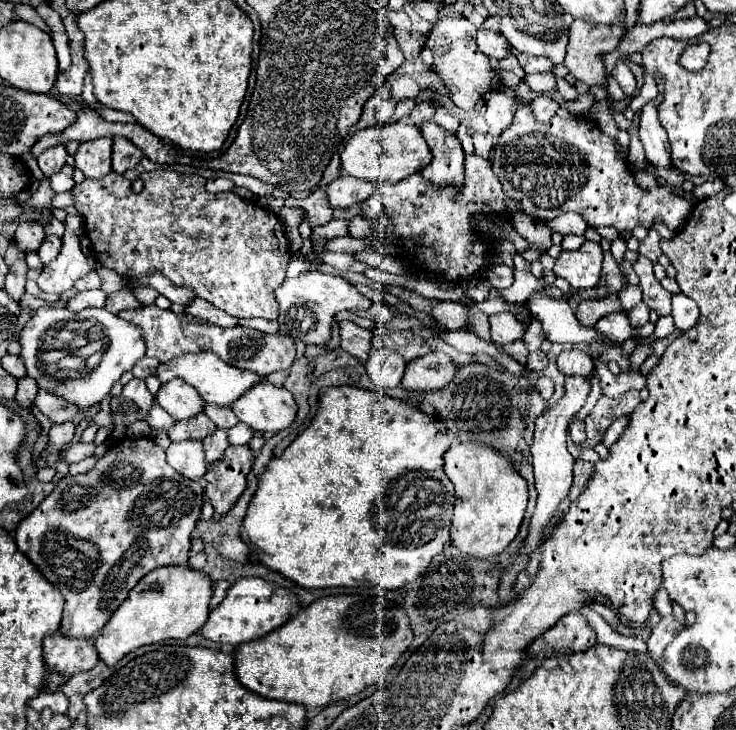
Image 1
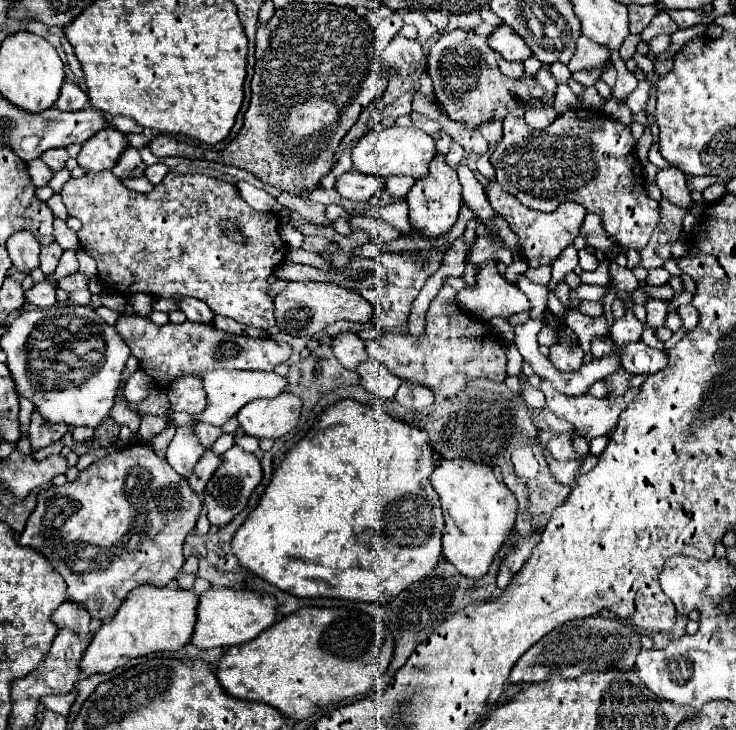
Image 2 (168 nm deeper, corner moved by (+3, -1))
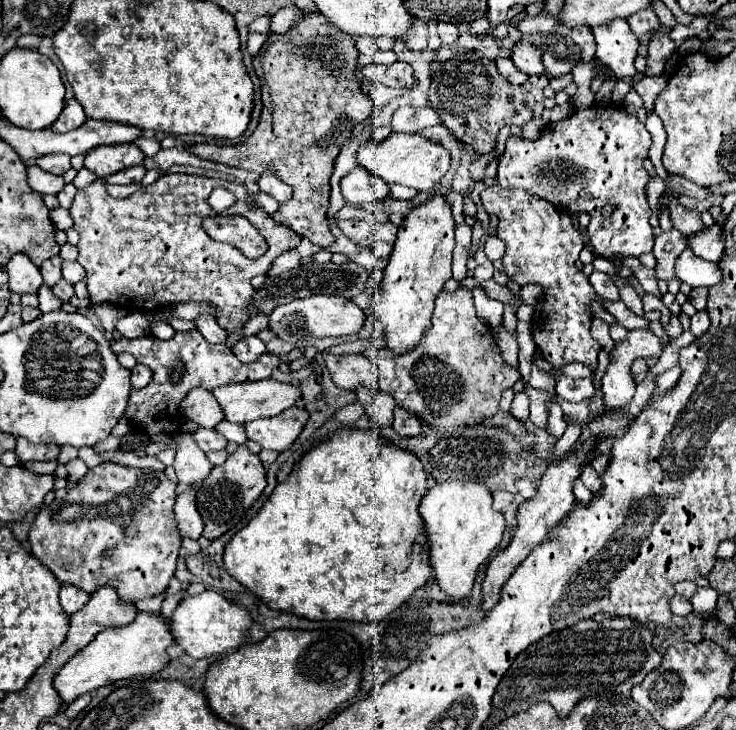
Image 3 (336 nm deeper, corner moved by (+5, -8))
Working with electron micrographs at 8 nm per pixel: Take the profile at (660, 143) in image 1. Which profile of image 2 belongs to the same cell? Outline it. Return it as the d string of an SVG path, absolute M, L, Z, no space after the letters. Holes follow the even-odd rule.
M671 166L671 168L659 170L657 176L655 176L655 182L661 188L663 196L667 196L673 204L683 206L683 208L689 208L693 204L689 190L687 190L687 184L685 184L687 178L679 168Z

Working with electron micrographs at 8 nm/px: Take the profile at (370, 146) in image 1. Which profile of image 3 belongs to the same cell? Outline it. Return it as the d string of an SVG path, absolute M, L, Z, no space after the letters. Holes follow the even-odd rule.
M391 133L381 143L363 143L357 151L359 165L375 171L385 183L399 183L417 191L431 191L449 169L451 153L419 133Z

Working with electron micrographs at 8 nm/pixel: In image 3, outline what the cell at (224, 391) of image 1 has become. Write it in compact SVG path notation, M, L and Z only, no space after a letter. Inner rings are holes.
M265 379L265 381L251 381L251 383L235 383L229 387L217 387L213 391L217 403L225 411L225 419L231 423L247 423L259 417L275 417L281 411L293 407L301 399L301 391L291 385L291 383L279 383L275 379Z

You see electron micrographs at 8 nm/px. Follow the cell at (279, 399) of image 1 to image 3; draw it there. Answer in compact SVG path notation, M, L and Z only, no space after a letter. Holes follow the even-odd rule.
M291 407L273 419L255 419L253 423L245 423L247 437L259 443L263 449L285 451L293 445L293 441L303 431L309 413L303 407Z

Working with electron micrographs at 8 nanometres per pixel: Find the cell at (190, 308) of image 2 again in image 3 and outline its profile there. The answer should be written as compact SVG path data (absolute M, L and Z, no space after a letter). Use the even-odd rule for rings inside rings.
M201 315L201 319L195 321L199 327L199 333L209 341L209 343L225 343L227 341L227 331L217 323L215 317L211 315Z

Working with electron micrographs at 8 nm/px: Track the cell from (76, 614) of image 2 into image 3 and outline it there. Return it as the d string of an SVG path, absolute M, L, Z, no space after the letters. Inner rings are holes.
M61 583L61 591L59 591L59 599L63 605L63 611L67 615L73 615L75 611L79 611L87 601L89 601L89 593L85 593L79 587L73 587L69 583Z

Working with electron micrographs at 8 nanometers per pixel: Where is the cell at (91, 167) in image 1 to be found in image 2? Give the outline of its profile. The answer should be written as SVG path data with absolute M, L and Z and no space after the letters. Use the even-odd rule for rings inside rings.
M105 128L83 142L77 162L85 172L111 170L117 164L125 146L127 146L127 140L119 130Z

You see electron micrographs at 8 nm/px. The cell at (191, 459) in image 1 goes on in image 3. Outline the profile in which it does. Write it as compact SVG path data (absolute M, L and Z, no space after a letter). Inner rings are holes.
M179 433L177 437L173 437L173 441L177 441L177 445L179 445L175 463L173 463L179 483L185 483L185 485L201 483L211 471L209 459L197 447L197 443L193 443L191 433Z

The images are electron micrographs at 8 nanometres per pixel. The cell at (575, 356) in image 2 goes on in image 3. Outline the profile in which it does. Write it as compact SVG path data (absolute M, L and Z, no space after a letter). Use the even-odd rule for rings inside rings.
M499 185L487 187L481 193L483 207L487 213L499 219L495 227L495 235L505 241L507 249L503 255L503 269L511 281L519 287L527 283L539 285L543 291L535 305L531 333L533 341L551 365L565 365L573 362L585 363L589 369L595 369L601 345L591 339L591 303L601 301L605 311L613 315L621 315L619 309L625 309L621 301L605 301L593 291L589 279L575 267L579 253L583 249L583 239L579 231L573 227L571 217L567 213L557 211L549 201L529 195L523 189L503 189Z

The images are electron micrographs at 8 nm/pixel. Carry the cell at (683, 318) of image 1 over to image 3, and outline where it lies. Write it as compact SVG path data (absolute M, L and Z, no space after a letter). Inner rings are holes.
M699 311L699 313L695 313L695 315L691 317L691 333L693 333L695 337L701 337L701 335L709 329L709 325L711 325L711 321L709 321L707 311Z

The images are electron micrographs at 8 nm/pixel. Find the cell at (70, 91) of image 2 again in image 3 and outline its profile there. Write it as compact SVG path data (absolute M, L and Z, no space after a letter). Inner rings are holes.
M69 99L65 109L61 111L57 123L53 123L51 129L55 133L67 133L67 131L73 131L73 129L81 127L85 121L87 121L87 115L85 115L83 107L75 99Z

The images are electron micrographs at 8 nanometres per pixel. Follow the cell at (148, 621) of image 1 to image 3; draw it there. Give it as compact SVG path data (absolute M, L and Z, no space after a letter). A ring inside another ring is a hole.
M139 613L133 623L117 629L105 629L101 631L87 647L83 647L73 659L61 667L53 679L55 691L61 695L63 705L67 707L73 703L79 695L85 695L89 691L95 691L99 687L105 687L115 681L131 679L131 677L147 677L165 667L169 661L167 647L173 643L173 635L163 621L161 615L151 613Z

